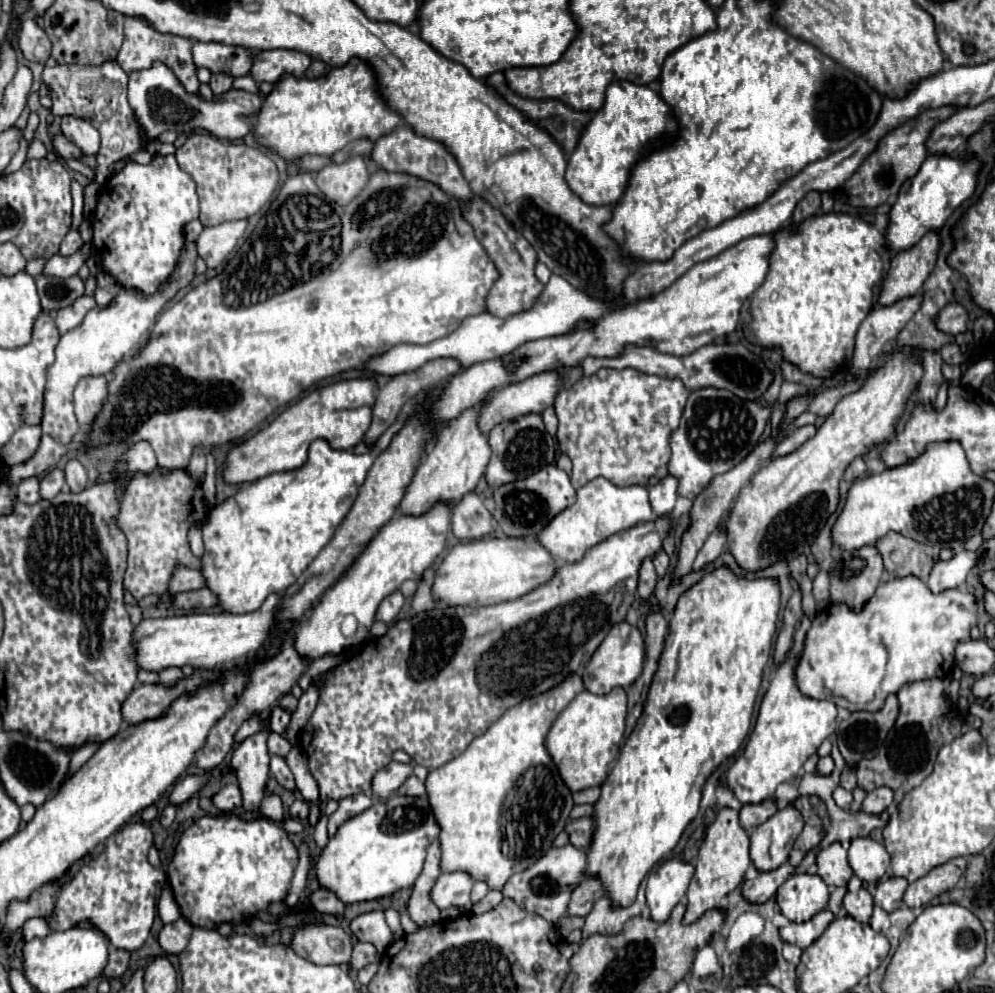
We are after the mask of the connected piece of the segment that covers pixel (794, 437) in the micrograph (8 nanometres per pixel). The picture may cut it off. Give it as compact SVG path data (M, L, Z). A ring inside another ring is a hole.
M804 425L804 427L794 429L788 437L784 437L784 439L778 443L778 447L776 447L776 451L774 451L774 457L788 455L788 453L796 451L796 449L798 449L804 441L808 441L814 433L816 433L816 427L814 427L814 425Z

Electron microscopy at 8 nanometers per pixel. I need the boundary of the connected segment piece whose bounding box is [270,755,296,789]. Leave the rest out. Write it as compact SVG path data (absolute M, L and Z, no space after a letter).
M270 755L270 769L272 769L272 775L278 779L280 785L284 785L288 789L294 789L296 787L294 775L292 775L292 771L288 769L288 765L286 765L286 761L282 757Z

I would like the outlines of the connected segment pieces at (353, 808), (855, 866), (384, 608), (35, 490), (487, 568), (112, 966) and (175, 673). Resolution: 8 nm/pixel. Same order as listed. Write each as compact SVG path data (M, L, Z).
M364 793L350 795L350 797L342 799L340 805L338 805L338 809L328 817L328 835L332 837L342 823L346 823L348 819L360 815L360 813L366 811L368 807L372 807L372 797L368 797L368 795L364 795Z
M858 837L848 849L848 861L854 875L862 881L880 881L890 863L890 855L884 845L870 837Z
M394 591L392 595L388 595L388 597L380 603L378 613L376 613L376 619L382 621L382 623L386 623L386 625L392 623L392 621L396 619L396 615L400 613L402 605L404 605L404 597L402 597L402 593L400 593L400 591Z
M30 477L26 481L22 481L18 487L16 487L16 493L18 493L18 499L22 503L38 503L42 497L40 497L40 481L36 477Z
M486 537L472 543L458 543L452 547L436 571L434 597L446 605L496 605L524 597L550 581L556 573L552 555L538 541L524 537Z
M110 949L110 957L106 963L106 969L102 971L102 977L120 977L126 969L128 969L128 961L130 961L130 953L128 951L120 951L120 949Z
M166 667L160 671L160 681L166 685L174 685L182 677L182 671L178 667Z

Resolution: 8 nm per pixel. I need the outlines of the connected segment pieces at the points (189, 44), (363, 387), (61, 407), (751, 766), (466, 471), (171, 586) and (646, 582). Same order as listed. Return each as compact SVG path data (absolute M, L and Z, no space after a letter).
M126 17L126 23L124 23L124 45L122 45L122 49L120 49L118 57L116 57L116 63L126 73L132 73L132 71L138 71L138 69L150 69L152 63L162 61L178 77L178 81L184 85L184 89L188 93L198 93L200 81L196 77L196 69L198 67L192 61L192 47L194 47L192 39L158 33L146 21L134 19L134 17Z
M350 379L326 385L308 393L298 403L284 409L268 427L226 453L222 479L230 485L252 483L272 473L300 469L308 461L308 445L314 439L324 439L332 449L352 449L362 441L372 421L374 379Z
M188 243L180 255L176 271L160 287L156 295L144 295L136 289L122 289L120 295L108 307L94 307L76 329L60 337L56 345L56 361L50 365L50 369L46 369L42 433L54 437L54 441L62 445L74 439L74 435L80 431L72 403L74 385L82 377L110 375L114 371L114 365L118 365L118 361L122 361L126 355L132 355L138 349L142 335L150 331L152 323L156 321L156 315L176 297L176 293L182 287L186 287L194 279L194 261L196 261L196 245Z
M804 615L796 637L794 637L794 647L792 655L794 659L784 661L778 669L776 675L764 693L764 699L760 703L758 719L754 725L754 731L748 737L748 747L744 753L732 763L732 767L720 777L720 785L730 789L740 803L762 803L770 795L774 795L776 787L784 781L790 781L798 775L806 759L818 751L820 743L834 733L836 729L836 705L832 701L816 701L810 697L804 697L796 683L794 683L794 665L796 659L802 651L804 635L810 629L812 619Z
M472 407L464 411L458 419L450 421L450 425L442 427L436 435L434 445L426 451L422 457L422 463L418 465L414 479L410 481L400 505L398 513L420 517L428 513L434 505L446 503L456 505L466 493L474 491L480 477L484 475L484 469L490 461L490 447L486 441L486 435L478 431L478 407Z
M176 565L174 573L170 577L168 583L168 591L170 593L182 593L182 591L194 591L194 589L202 589L204 587L204 579L200 575L200 571L188 569L184 565Z
M646 557L646 561L642 561L640 565L640 581L638 581L638 595L642 599L650 597L652 591L654 591L654 585L656 585L656 571L654 571L654 565L652 565L652 559Z

